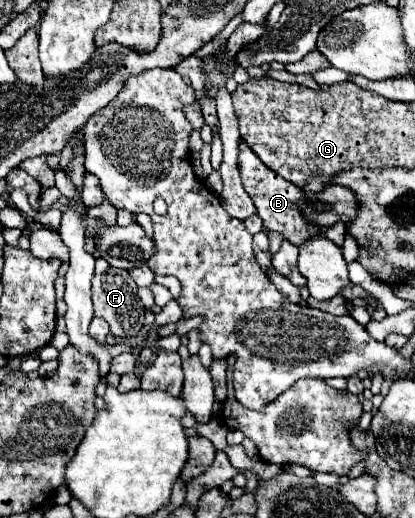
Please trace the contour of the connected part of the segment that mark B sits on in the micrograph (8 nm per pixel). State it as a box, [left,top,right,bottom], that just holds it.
[238,140,322,246]

